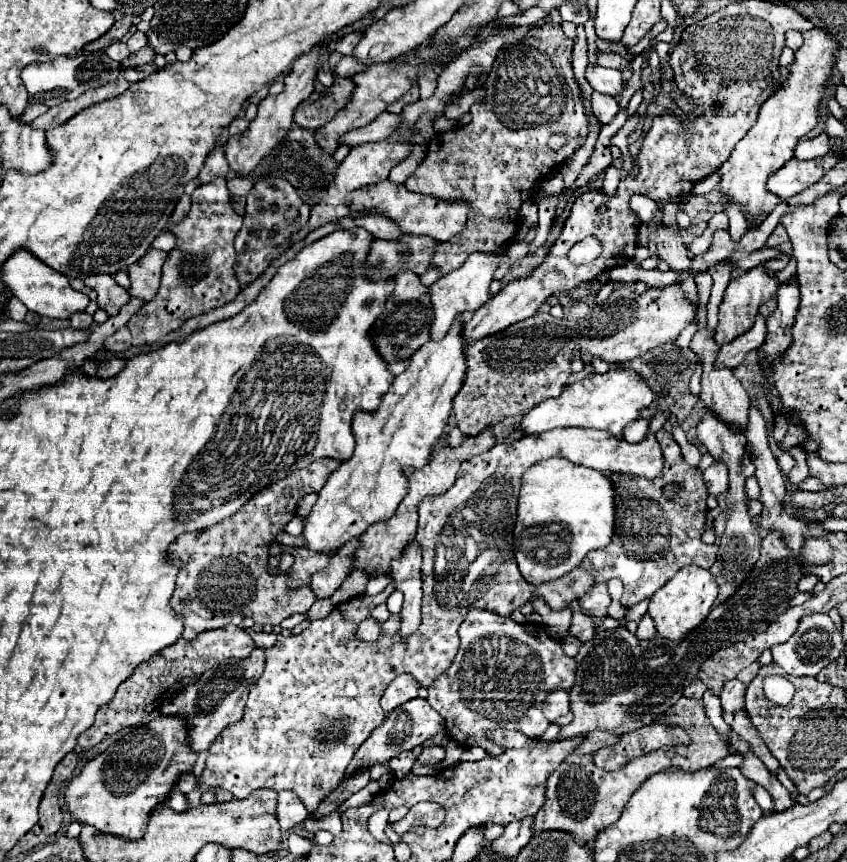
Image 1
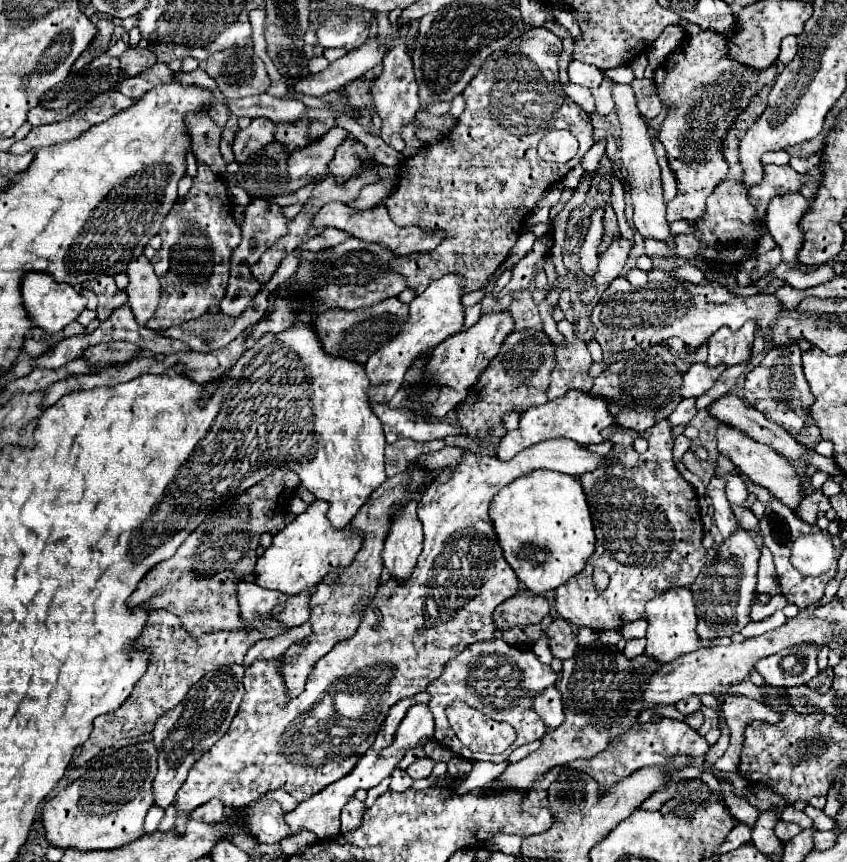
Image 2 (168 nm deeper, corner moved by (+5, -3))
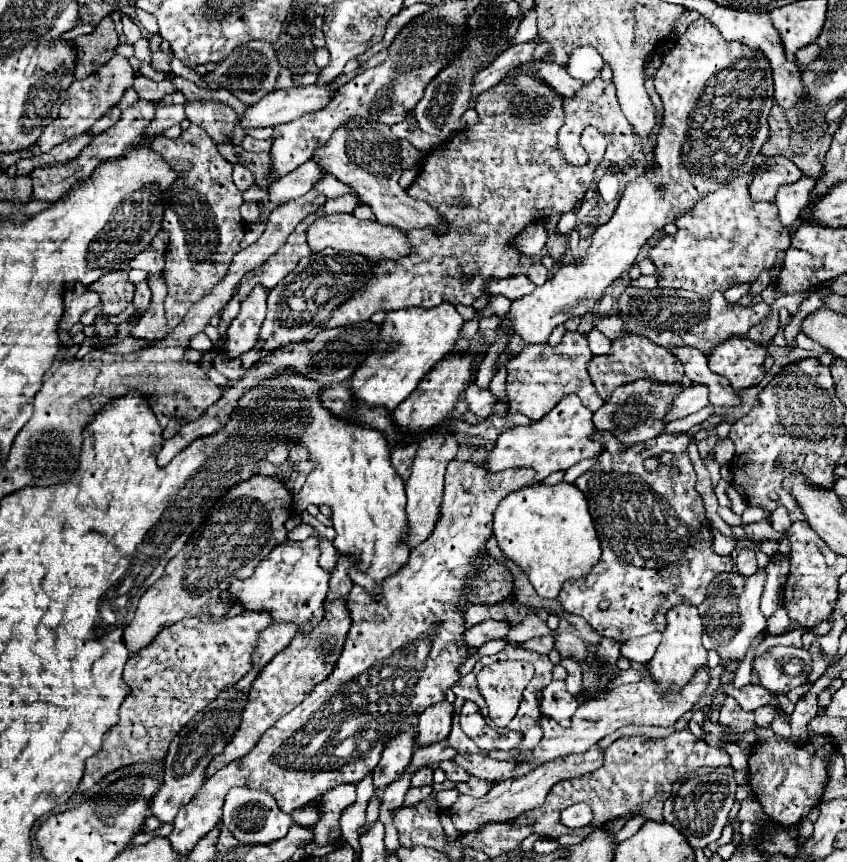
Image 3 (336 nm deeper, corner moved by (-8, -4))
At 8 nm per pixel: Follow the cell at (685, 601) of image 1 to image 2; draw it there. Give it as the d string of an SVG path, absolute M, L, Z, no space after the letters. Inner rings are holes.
M672 588L664 594L652 598L646 604L646 620L648 620L648 632L646 632L646 654L652 658L660 658L660 662L674 662L686 652L692 652L700 644L700 636L696 634L696 602L690 588Z

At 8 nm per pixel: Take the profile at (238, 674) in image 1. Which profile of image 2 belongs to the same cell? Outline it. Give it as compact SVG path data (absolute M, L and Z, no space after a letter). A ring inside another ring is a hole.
M230 664L230 666L222 666L222 668L216 668L204 674L204 678L188 690L186 698L178 706L174 706L172 710L168 710L166 714L158 718L152 730L154 744L158 748L158 774L154 778L154 804L162 808L172 804L192 764L206 750L210 750L210 746L218 738L222 738L222 734L226 734L244 696L244 684L242 684L244 670L246 668L240 664Z

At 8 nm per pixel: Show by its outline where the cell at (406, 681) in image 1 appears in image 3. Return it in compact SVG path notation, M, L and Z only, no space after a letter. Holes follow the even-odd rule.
M411 727L405 729L405 733L397 735L387 749L381 755L379 765L373 771L373 785L375 789L385 789L393 781L397 781L409 767L411 757L415 753L415 743L413 743L415 731Z

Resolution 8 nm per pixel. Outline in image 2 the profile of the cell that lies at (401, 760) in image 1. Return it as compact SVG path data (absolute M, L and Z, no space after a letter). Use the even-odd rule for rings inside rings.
M396 768L394 772L392 772L392 782L390 782L390 788L394 790L394 792L402 792L402 790L408 790L410 788L410 784L412 784L412 778L406 774L406 770L402 770L402 768Z

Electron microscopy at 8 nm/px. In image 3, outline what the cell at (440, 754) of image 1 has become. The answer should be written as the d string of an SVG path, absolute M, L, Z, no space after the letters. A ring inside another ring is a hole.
M417 769L413 775L411 775L411 787L423 787L423 785L431 785L433 781L433 769Z

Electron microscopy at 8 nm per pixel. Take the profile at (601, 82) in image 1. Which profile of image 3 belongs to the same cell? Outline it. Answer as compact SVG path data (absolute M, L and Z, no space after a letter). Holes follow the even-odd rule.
M577 47L569 55L567 73L573 79L589 83L591 79L599 77L601 67L603 67L603 59L601 59L601 55L593 47Z

